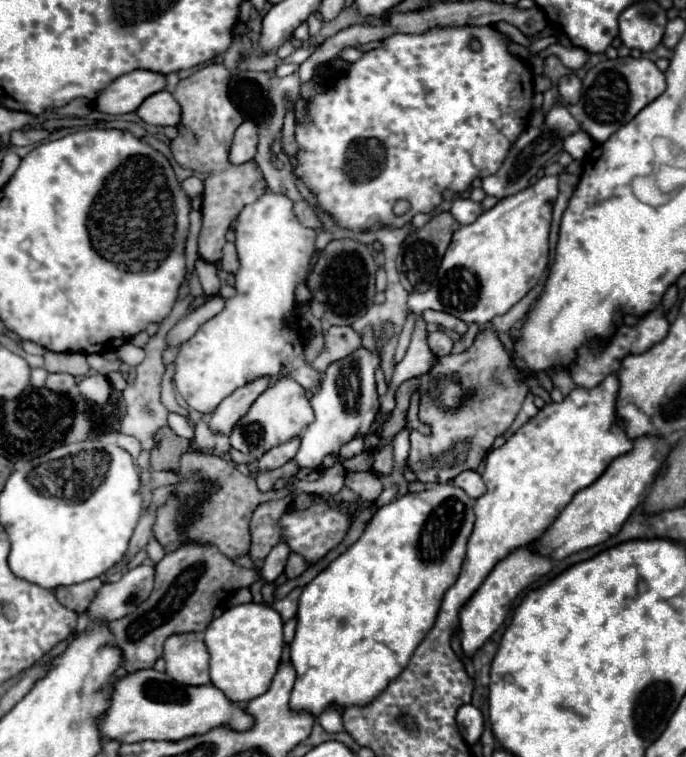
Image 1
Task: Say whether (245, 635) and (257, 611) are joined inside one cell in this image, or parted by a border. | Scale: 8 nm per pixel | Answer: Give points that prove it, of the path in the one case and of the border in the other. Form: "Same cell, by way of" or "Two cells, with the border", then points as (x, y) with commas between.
Same cell, by way of (246, 633)

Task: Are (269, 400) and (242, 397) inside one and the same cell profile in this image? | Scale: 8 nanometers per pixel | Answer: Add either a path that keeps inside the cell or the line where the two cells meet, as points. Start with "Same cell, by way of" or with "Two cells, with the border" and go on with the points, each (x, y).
Two cells, with the border (228, 435), (233, 430), (233, 426), (251, 408), (253, 402), (270, 386), (273, 378)

